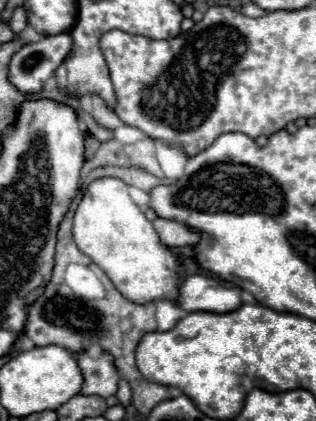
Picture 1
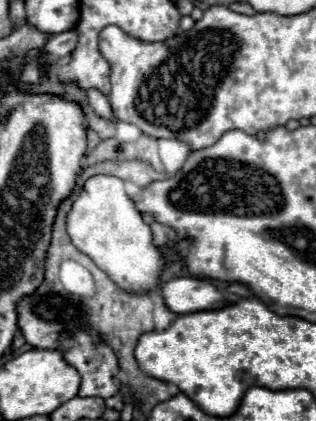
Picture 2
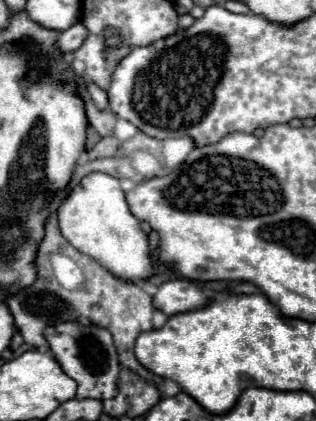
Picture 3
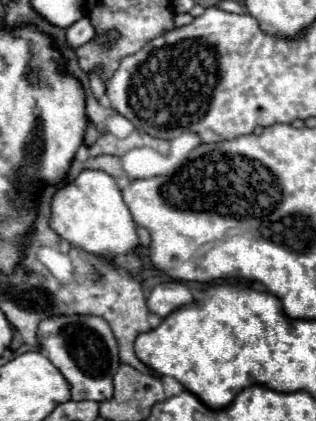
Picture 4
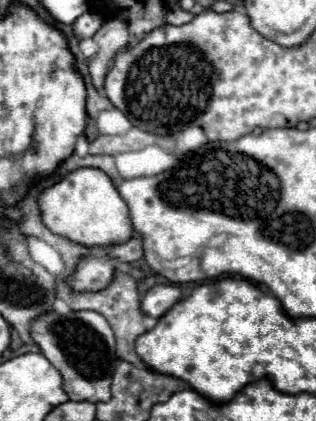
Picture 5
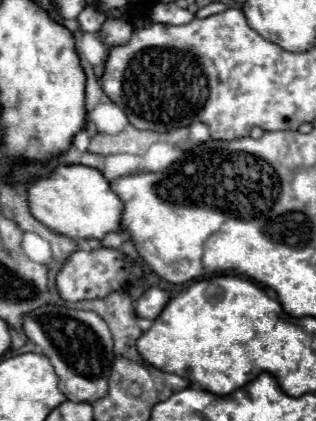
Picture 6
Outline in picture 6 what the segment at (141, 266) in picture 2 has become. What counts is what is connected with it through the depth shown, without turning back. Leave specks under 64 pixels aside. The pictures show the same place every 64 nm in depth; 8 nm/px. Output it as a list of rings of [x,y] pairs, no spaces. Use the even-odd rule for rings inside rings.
[[[60,164],[50,176],[30,180],[28,190],[28,208],[36,220],[48,226],[54,232],[60,232],[70,238],[98,238],[102,240],[108,232],[120,230],[122,202],[112,192],[108,180],[100,170],[78,166],[78,164]]]

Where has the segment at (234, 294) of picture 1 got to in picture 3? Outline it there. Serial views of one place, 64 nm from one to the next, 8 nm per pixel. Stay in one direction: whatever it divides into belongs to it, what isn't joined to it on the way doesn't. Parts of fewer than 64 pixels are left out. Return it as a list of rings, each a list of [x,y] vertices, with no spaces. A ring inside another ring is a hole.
[[[190,280],[164,282],[162,286],[158,286],[156,296],[152,298],[154,308],[164,312],[166,316],[200,308],[200,304],[206,304],[206,302],[208,298]]]

